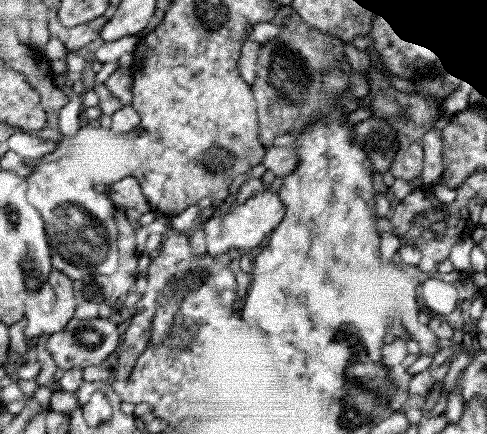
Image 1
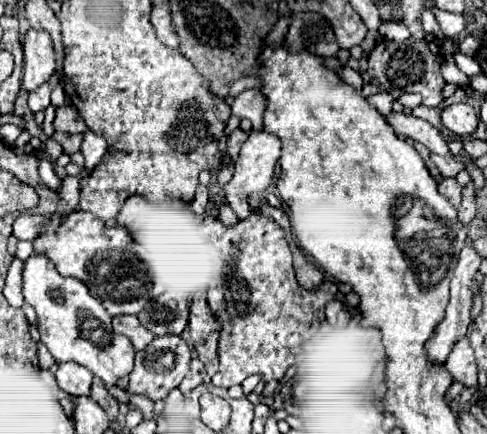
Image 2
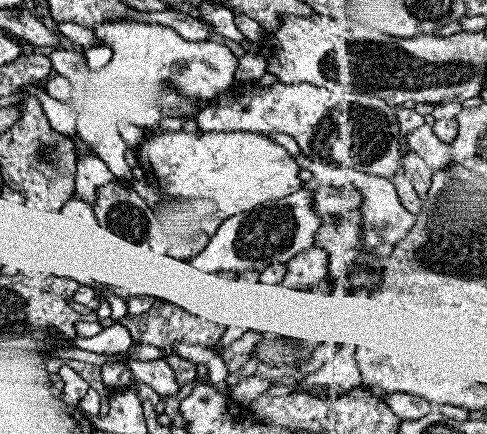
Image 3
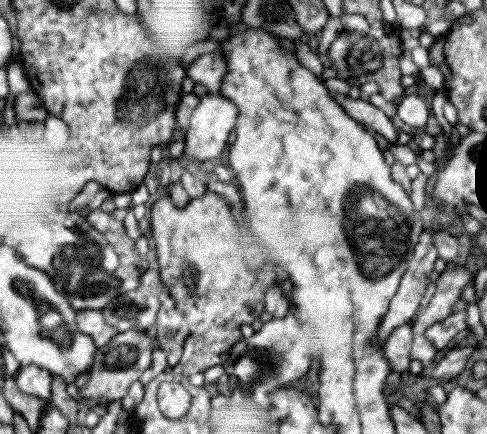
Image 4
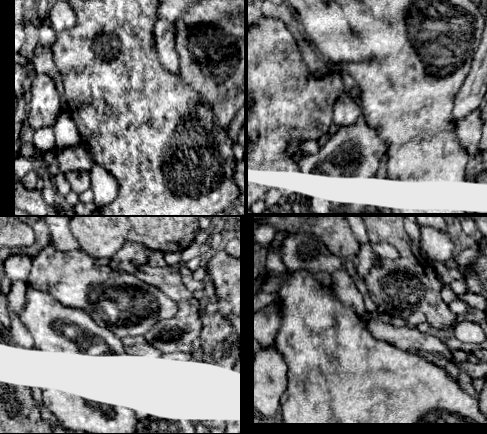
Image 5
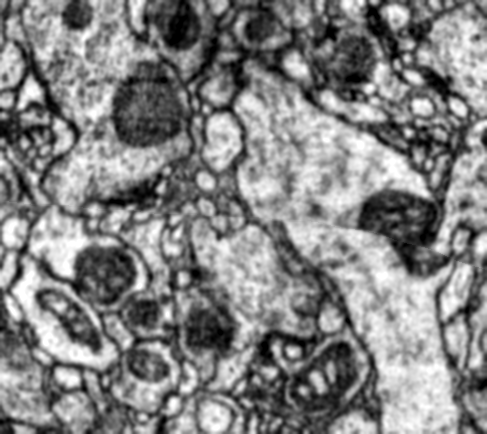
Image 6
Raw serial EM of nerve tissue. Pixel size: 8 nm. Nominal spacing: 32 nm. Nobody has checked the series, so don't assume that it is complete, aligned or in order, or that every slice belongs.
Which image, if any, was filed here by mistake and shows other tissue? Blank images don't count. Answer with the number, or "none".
3

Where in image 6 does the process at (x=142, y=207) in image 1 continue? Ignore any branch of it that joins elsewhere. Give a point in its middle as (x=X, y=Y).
(x=113, y=221)

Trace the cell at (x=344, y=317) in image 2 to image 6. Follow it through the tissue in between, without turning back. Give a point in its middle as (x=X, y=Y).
(x=332, y=317)

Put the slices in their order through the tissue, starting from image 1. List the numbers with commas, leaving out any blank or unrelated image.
1, 2, 4, 5, 6

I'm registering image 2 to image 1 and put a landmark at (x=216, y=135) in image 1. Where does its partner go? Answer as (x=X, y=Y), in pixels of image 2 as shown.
(x=175, y=113)

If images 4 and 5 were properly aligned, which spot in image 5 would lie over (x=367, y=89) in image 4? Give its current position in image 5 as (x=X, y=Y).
(x=414, y=320)

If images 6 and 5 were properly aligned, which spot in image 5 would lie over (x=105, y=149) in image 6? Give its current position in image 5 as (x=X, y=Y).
(x=151, y=204)

